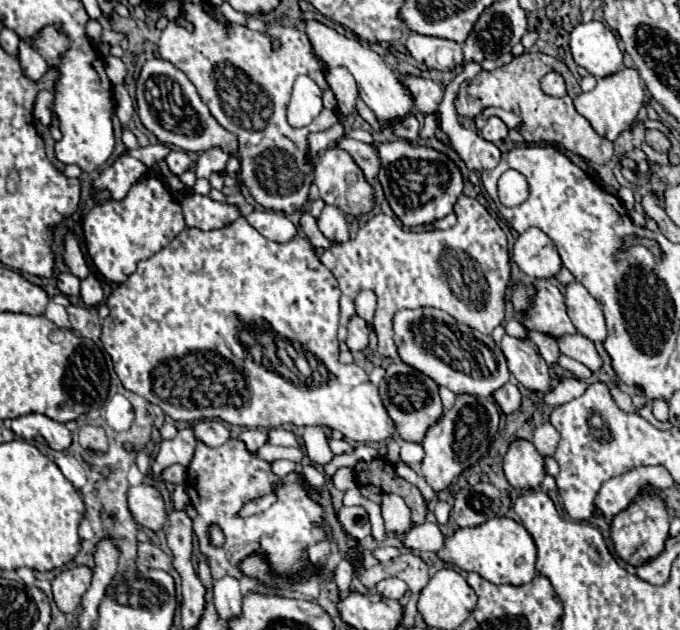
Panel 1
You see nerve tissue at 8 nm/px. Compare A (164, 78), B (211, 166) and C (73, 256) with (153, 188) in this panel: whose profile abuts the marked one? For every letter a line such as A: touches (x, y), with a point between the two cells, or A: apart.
A: apart
B: apart
C: touches (87, 257)

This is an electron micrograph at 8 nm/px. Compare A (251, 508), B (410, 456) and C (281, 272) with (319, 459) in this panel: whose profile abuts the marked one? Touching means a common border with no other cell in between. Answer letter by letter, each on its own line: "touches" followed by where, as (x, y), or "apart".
A: apart
B: apart
C: touches (312, 424)

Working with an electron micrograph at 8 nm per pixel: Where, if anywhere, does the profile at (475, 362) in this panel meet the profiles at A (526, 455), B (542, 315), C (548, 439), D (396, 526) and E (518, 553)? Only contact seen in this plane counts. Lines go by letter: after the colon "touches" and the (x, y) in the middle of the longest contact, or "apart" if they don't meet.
A: apart
B: apart
C: apart
D: apart
E: apart

